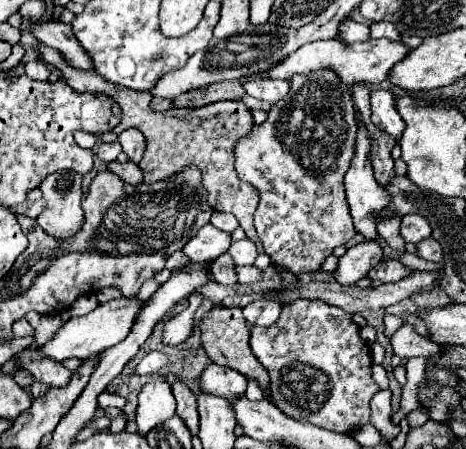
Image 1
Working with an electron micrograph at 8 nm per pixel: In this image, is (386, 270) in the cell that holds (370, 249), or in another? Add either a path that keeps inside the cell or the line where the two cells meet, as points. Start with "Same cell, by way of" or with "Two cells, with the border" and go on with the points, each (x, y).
Two cells, with the border (367, 277), (368, 273), (374, 267), (376, 267), (376, 265), (378, 265), (378, 263), (380, 263), (380, 261), (382, 260)

